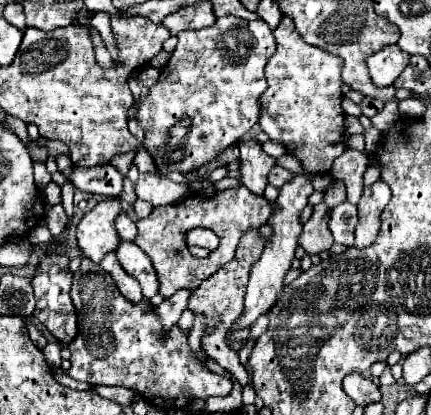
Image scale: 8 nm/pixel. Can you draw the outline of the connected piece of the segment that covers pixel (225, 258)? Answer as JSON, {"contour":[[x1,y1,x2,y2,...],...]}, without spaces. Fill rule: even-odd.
{"contour":[[234,186,226,188,222,192,216,192,212,198,196,196,196,192,188,194,184,200,170,204,170,206,158,206,152,210,152,214,144,220,138,220,138,236,136,244,142,248,144,254,150,256,154,270,158,274,160,282,160,294,164,298,170,298,174,292,186,288,196,290,208,276,212,276,220,266,228,264,234,256,236,244,246,228,260,228,268,220,268,212,272,212,270,202,264,196,252,196,248,188],[204,226,211,229,220,239,220,244,208,258,194,258,186,244,184,234,190,228]]}

